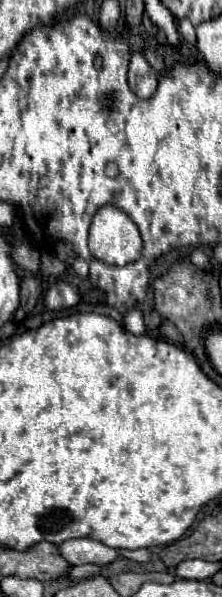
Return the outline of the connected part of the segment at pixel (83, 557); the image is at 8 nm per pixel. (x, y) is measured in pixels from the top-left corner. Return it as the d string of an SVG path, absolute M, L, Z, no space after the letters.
M69 539L59 545L59 553L71 565L99 563L107 565L117 557L117 551L95 539Z

